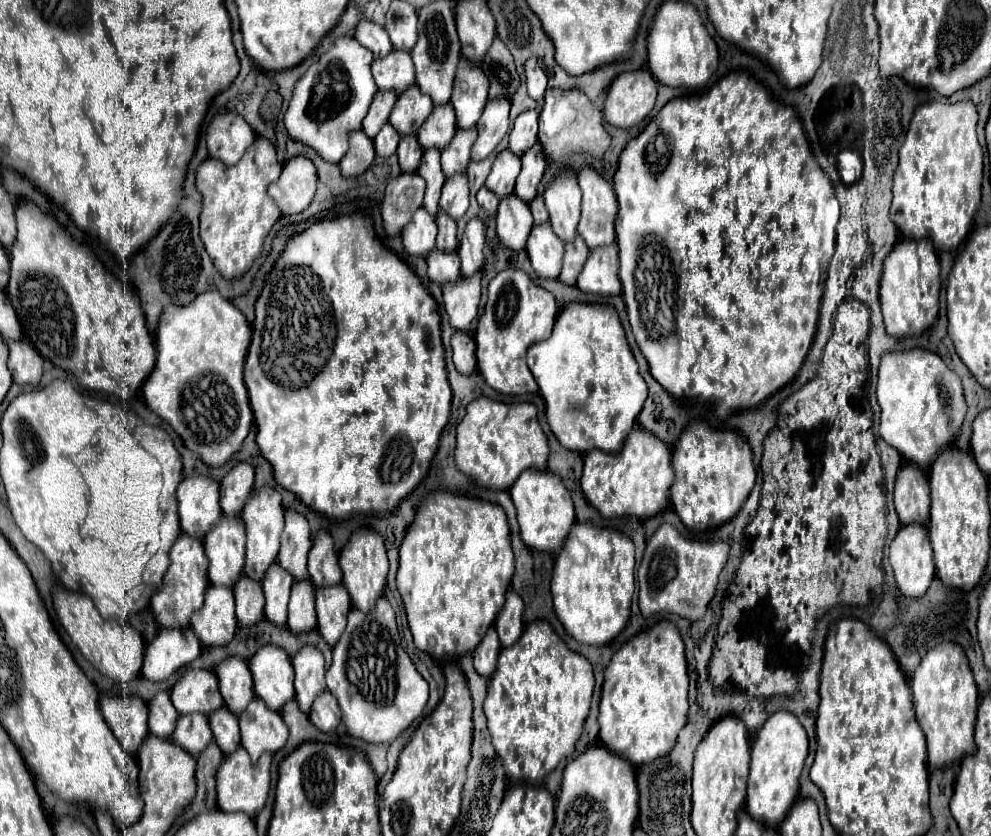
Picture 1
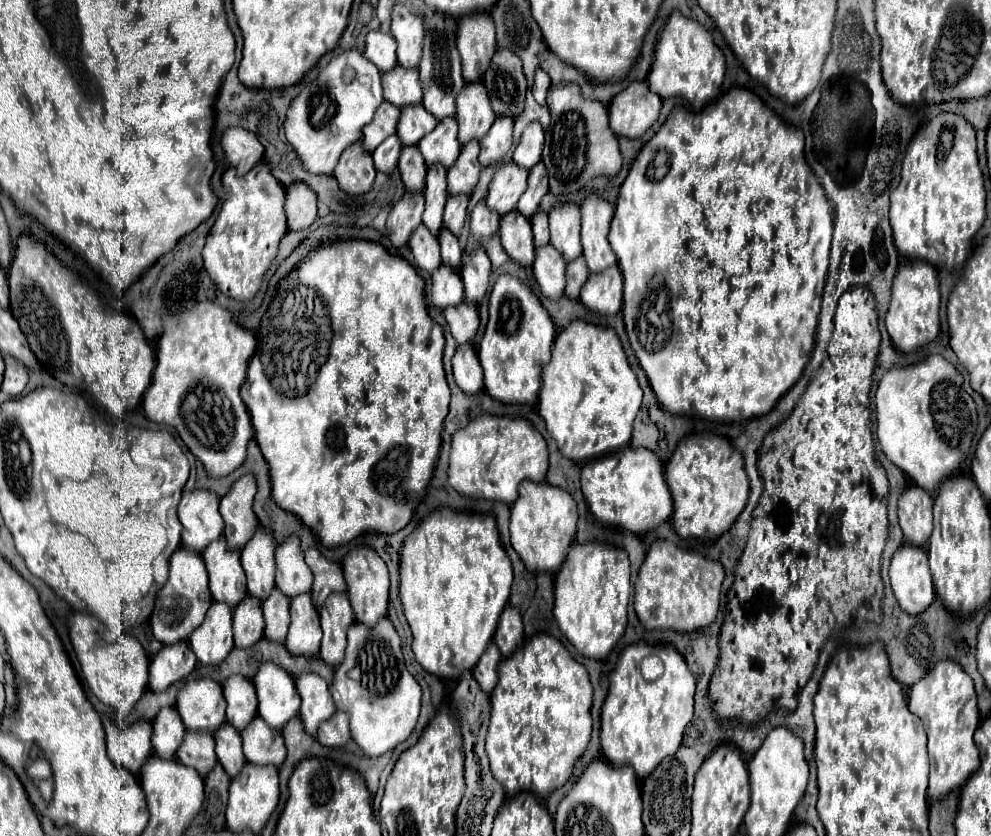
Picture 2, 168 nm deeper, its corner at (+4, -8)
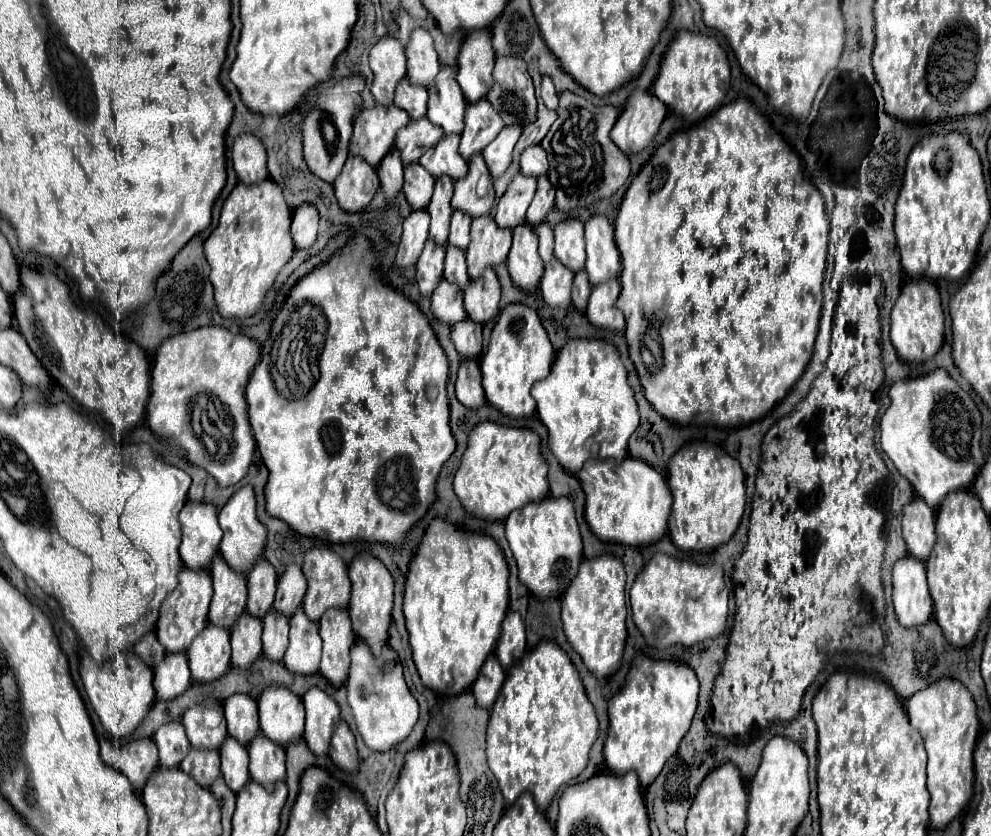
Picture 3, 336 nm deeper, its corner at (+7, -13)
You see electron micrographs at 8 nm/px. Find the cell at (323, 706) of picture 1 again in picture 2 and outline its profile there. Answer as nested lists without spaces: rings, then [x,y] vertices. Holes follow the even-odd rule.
[[[336,711],[336,715],[332,715],[332,719],[328,719],[320,725],[316,739],[324,747],[334,747],[334,749],[344,747],[350,741],[348,715],[344,711]]]

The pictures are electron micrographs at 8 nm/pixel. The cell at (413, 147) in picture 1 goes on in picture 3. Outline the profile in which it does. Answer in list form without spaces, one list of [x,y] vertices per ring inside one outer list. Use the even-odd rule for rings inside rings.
[[[405,164],[403,192],[413,210],[427,208],[433,194],[433,184],[435,178],[425,168],[421,168],[419,164]]]

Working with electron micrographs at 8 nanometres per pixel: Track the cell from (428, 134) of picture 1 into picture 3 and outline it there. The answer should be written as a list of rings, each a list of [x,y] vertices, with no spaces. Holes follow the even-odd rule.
[[[447,134],[433,148],[425,150],[419,164],[435,178],[449,176],[451,180],[459,180],[467,174],[467,160],[461,158],[457,148],[459,134]]]

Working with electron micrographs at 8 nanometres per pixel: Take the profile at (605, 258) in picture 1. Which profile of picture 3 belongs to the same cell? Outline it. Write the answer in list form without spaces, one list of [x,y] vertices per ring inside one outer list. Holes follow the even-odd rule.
[[[611,278],[603,284],[593,286],[593,292],[589,296],[589,304],[585,310],[591,324],[595,324],[599,328],[615,330],[615,332],[625,330],[625,318],[615,308],[617,298],[619,298],[619,290],[621,290],[621,284],[617,278]]]

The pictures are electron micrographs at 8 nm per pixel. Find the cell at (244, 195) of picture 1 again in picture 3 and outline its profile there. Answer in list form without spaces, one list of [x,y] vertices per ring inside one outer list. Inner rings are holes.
[[[273,180],[261,184],[237,184],[227,196],[219,224],[205,242],[205,258],[211,266],[209,280],[215,288],[215,302],[225,318],[253,316],[275,276],[291,258],[295,246],[289,234],[291,212],[281,188]]]

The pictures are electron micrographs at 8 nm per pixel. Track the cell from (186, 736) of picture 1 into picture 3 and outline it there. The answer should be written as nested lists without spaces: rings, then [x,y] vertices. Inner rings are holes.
[[[191,748],[189,754],[183,758],[183,762],[179,764],[181,770],[185,774],[189,774],[191,778],[197,780],[197,784],[201,784],[203,788],[209,788],[215,778],[219,776],[219,752],[205,752],[205,750],[197,750]]]

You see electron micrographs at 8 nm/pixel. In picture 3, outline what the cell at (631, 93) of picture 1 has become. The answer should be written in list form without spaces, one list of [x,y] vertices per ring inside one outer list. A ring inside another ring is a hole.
[[[633,90],[617,124],[613,126],[611,140],[625,154],[641,152],[657,134],[667,106],[647,90]]]

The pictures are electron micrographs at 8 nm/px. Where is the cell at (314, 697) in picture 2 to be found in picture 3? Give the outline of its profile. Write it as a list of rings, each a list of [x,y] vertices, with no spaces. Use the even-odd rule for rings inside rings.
[[[309,688],[309,692],[303,696],[305,704],[305,742],[317,756],[327,754],[331,732],[339,722],[339,706],[335,700],[321,692],[321,688]]]

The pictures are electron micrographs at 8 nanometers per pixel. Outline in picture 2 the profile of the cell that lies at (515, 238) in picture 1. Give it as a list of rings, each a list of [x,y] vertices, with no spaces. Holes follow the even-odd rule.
[[[512,211],[500,221],[500,239],[512,261],[522,267],[530,267],[534,253],[534,237],[530,229],[530,221],[520,213]]]

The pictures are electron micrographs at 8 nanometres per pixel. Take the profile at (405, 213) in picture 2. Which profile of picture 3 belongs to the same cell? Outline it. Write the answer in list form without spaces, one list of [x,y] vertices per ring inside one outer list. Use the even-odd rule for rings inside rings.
[[[413,210],[403,220],[403,234],[397,250],[397,266],[411,266],[417,262],[423,244],[427,240],[429,228],[429,214],[427,210]]]

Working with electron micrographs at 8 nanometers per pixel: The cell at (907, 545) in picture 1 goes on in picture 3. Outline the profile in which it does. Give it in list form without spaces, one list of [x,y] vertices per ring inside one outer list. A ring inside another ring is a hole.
[[[905,556],[893,566],[893,604],[903,626],[921,626],[933,614],[931,594],[927,590],[925,562]]]

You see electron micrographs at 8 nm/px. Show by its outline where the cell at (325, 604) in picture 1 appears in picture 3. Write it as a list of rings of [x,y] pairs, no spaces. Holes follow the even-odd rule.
[[[329,608],[319,620],[319,634],[323,638],[321,674],[335,686],[341,686],[349,672],[349,648],[355,642],[349,612]]]

